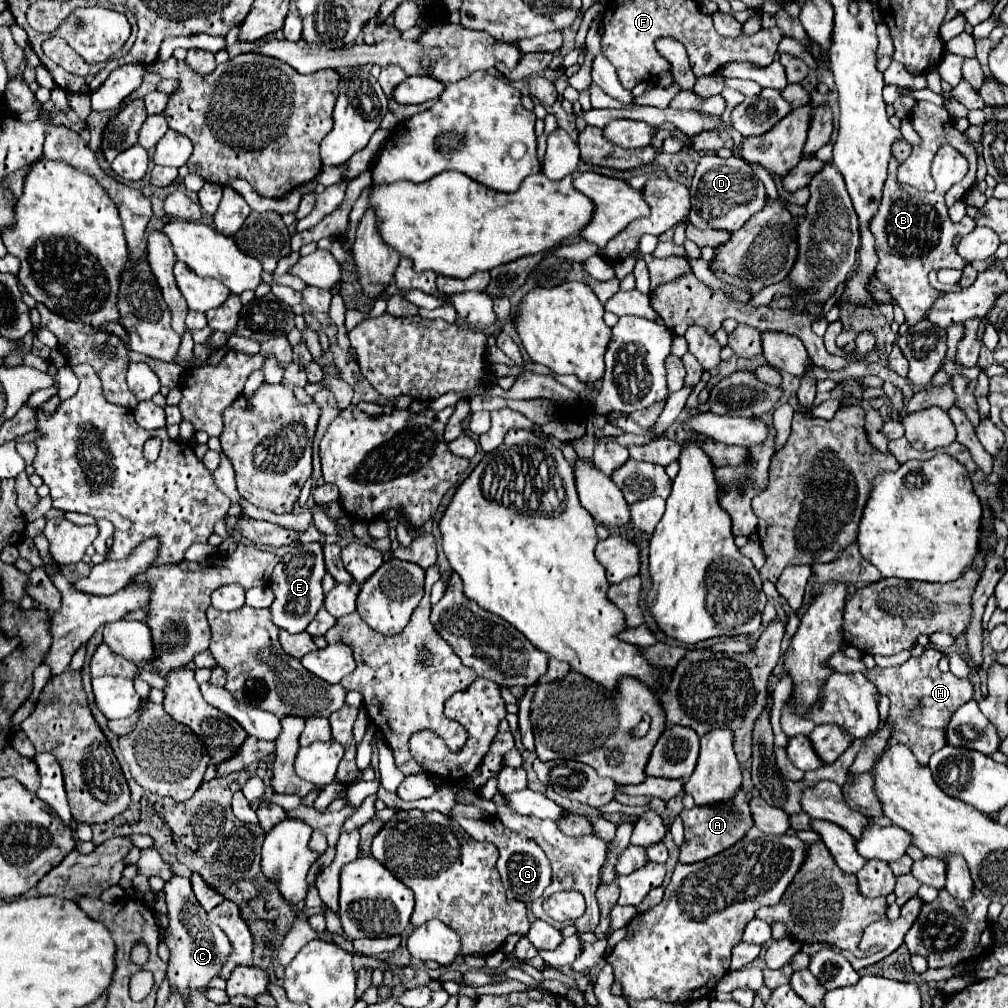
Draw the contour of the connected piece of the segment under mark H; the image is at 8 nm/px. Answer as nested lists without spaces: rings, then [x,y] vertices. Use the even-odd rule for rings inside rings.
[[[927,648],[919,658],[911,656],[905,664],[891,668],[891,670],[895,670],[891,674],[881,668],[867,670],[861,660],[855,660],[855,666],[853,666],[853,672],[863,672],[869,680],[873,680],[877,690],[891,700],[889,716],[885,718],[885,726],[891,728],[893,734],[891,734],[885,750],[895,744],[905,744],[915,754],[915,758],[921,766],[927,766],[929,758],[937,750],[947,746],[945,728],[947,728],[953,712],[959,706],[963,706],[967,700],[971,700],[975,694],[973,684],[969,680],[957,678],[951,672],[939,670],[937,664],[939,664],[941,656],[943,656],[943,652],[939,652],[937,648]]]

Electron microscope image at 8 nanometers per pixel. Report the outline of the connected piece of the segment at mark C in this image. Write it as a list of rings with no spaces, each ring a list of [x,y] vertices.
[[[173,876],[169,882],[165,882],[163,890],[167,896],[167,908],[169,908],[169,914],[167,914],[169,926],[165,930],[165,942],[171,952],[167,980],[169,980],[171,992],[181,996],[185,1004],[189,1004],[189,998],[193,992],[207,992],[211,978],[219,976],[223,964],[233,952],[233,946],[227,934],[207,918],[207,912],[203,912],[203,906],[197,902],[191,890],[189,878]]]

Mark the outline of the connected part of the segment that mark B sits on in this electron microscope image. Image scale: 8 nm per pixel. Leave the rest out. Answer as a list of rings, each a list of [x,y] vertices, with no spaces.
[[[893,156],[889,162],[889,178],[885,182],[883,200],[879,212],[875,214],[875,220],[871,222],[871,232],[875,232],[879,244],[879,280],[891,288],[893,298],[905,312],[907,324],[913,326],[921,320],[927,320],[927,314],[931,312],[935,300],[945,294],[943,290],[935,290],[929,284],[929,272],[941,268],[965,268],[967,262],[957,254],[953,238],[955,234],[971,232],[975,228],[975,222],[969,216],[965,216],[957,224],[951,222],[947,206],[941,204],[941,198],[935,200],[935,192],[933,208],[927,210],[929,200],[923,200],[921,194],[911,186],[903,186],[897,182],[897,168],[899,162]]]

